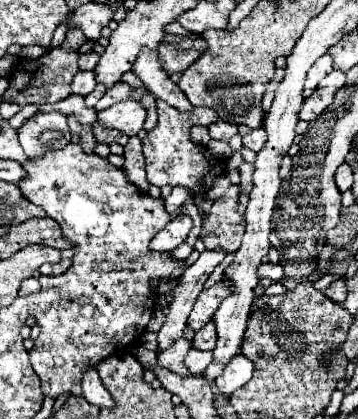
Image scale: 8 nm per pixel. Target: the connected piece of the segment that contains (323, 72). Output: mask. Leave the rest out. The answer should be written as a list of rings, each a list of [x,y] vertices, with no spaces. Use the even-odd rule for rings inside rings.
[[[323,54],[323,56],[311,66],[311,70],[307,72],[307,82],[305,82],[305,92],[303,92],[303,96],[309,96],[309,94],[317,88],[319,80],[321,80],[323,76],[327,76],[331,70],[333,70],[333,60],[329,58],[329,54]]]

